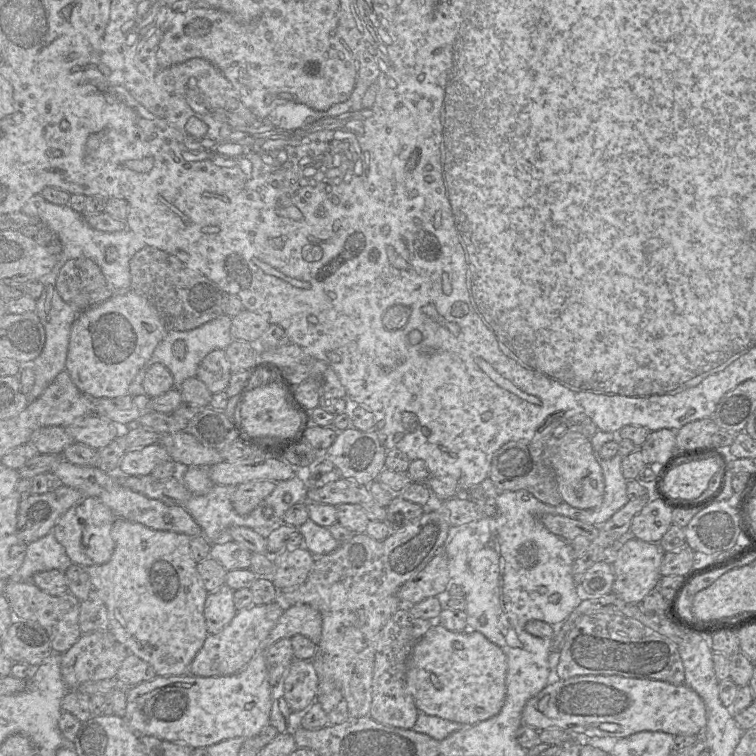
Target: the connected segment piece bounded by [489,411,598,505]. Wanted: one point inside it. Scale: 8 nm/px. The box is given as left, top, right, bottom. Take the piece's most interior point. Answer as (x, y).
(526, 465)

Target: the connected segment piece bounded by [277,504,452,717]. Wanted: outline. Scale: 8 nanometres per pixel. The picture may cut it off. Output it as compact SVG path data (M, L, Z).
M443 504L441 505L441 510L428 511L424 512L418 519L413 520L407 525L397 529L392 530L391 533L383 540L375 540L366 533L356 533L350 540L346 542L340 542L340 546L333 550L332 552L315 556L314 563L310 569L306 581L299 586L292 587L288 591L279 591L278 600L285 611L288 607L297 604L307 604L317 609L322 616L322 633L320 641L317 644L317 649L314 654L314 657L311 659L313 666L319 676L320 680L332 680L336 684L339 684L343 696L347 702L349 716L350 717L364 717L370 716L370 708L372 702L372 680L374 673L374 663L375 663L375 652L376 652L376 643L379 636L379 633L386 622L391 618L391 616L399 610L403 605L397 597L397 592L399 588L405 584L405 582L414 578L419 572L421 572L429 561L439 552L444 550L445 545L447 544L450 536L452 534L452 527L449 524L446 516L443 513Z

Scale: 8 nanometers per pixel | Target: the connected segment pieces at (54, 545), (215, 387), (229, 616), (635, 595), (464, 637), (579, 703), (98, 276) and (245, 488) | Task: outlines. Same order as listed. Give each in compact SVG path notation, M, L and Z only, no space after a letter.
M51 531L44 537L27 545L24 562L10 580L15 582L32 581L32 577L36 573L52 569L58 569L65 572L71 564L72 561L68 557L65 548L56 540Z
M214 350L200 363L196 377L214 394L225 391L232 374L225 350Z
M223 585L207 596L204 617L209 634L222 631L234 618L237 609L233 600L234 590L228 585Z
M631 535L624 538L612 564L615 575L612 593L627 603L640 604L661 577L664 554L659 543L649 543Z
M435 623L412 649L406 685L419 712L472 725L500 712L506 698L506 674L506 655L482 633L450 631Z
M586 675L576 676L565 680L554 677L543 690L541 690L537 695L528 700L522 711L522 724L531 726L538 731L545 728L558 727L560 729L571 731L574 737L585 738L610 737L621 739L641 731L662 731L673 736L701 735L707 724L707 712L705 703L699 696L699 694L691 689L689 686L687 686L685 683L681 685L674 685L660 680L626 678L616 675Z
M86 257L64 264L56 288L62 300L78 312L97 306L116 294L98 264Z
M255 480L236 486L232 496L232 505L239 515L252 512L275 489L277 482Z

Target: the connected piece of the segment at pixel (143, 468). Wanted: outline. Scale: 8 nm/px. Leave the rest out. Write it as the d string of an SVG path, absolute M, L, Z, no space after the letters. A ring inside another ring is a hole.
M159 443L143 448L129 449L119 463L118 473L130 476L147 476L156 466L169 460L171 459L168 452Z

